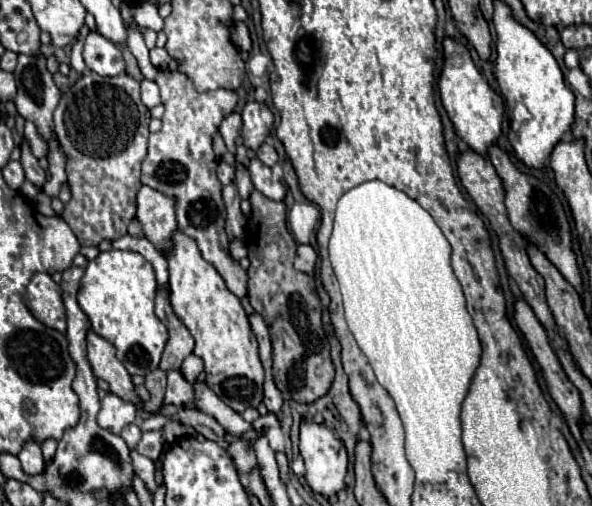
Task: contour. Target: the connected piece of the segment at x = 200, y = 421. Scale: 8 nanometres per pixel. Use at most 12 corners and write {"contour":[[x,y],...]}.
{"contour":[[179,406],[159,414],[193,426],[223,450],[229,448],[225,428],[209,414]]}

